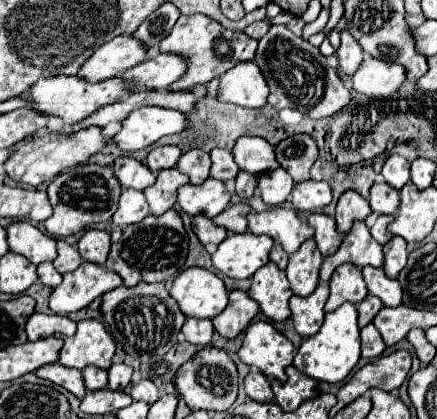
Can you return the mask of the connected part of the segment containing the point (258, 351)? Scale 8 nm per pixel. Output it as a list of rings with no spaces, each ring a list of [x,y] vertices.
[[[258,321],[246,329],[238,357],[242,363],[258,367],[268,379],[284,381],[284,369],[294,359],[294,345],[272,323]]]

